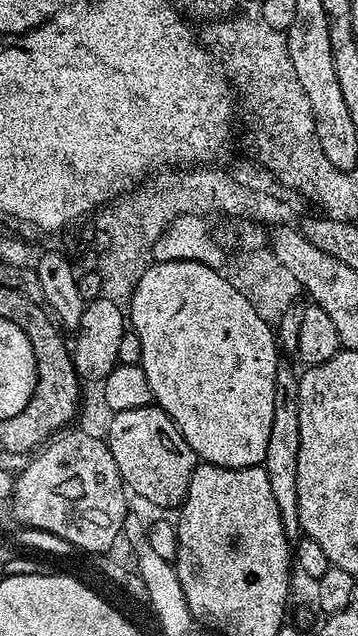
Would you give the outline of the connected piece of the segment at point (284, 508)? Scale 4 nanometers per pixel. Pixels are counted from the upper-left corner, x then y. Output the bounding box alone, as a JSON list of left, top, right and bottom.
[262,364,301,542]

